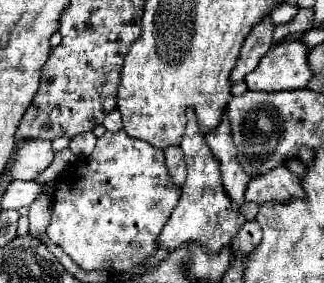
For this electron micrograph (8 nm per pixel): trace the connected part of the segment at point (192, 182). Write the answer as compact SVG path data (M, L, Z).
M187 111L187 129L181 141L181 151L187 167L187 179L181 187L177 207L173 209L169 221L157 237L157 245L159 249L177 251L185 243L199 243L207 255L219 253L223 247L231 243L239 227L243 227L245 217L239 213L239 207L231 205L227 193L223 193L223 185L219 181L219 163L211 157L203 133L199 133L199 125L193 111Z

